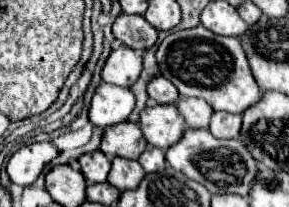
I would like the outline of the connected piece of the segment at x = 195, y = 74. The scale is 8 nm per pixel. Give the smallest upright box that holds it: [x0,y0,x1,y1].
[157,25,263,113]

